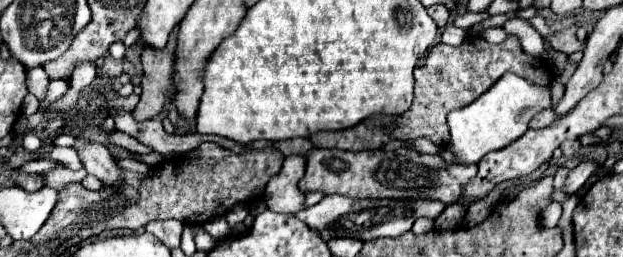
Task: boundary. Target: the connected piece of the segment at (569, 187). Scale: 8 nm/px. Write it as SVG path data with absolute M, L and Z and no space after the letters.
M587 161L587 163L579 163L579 167L571 169L565 183L563 183L563 193L565 195L573 195L579 191L579 187L589 179L589 175L593 175L597 169L595 161Z

